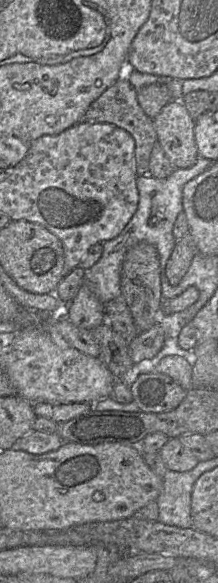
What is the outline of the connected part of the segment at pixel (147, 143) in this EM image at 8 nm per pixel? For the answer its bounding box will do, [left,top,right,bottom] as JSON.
[84,79,157,176]

